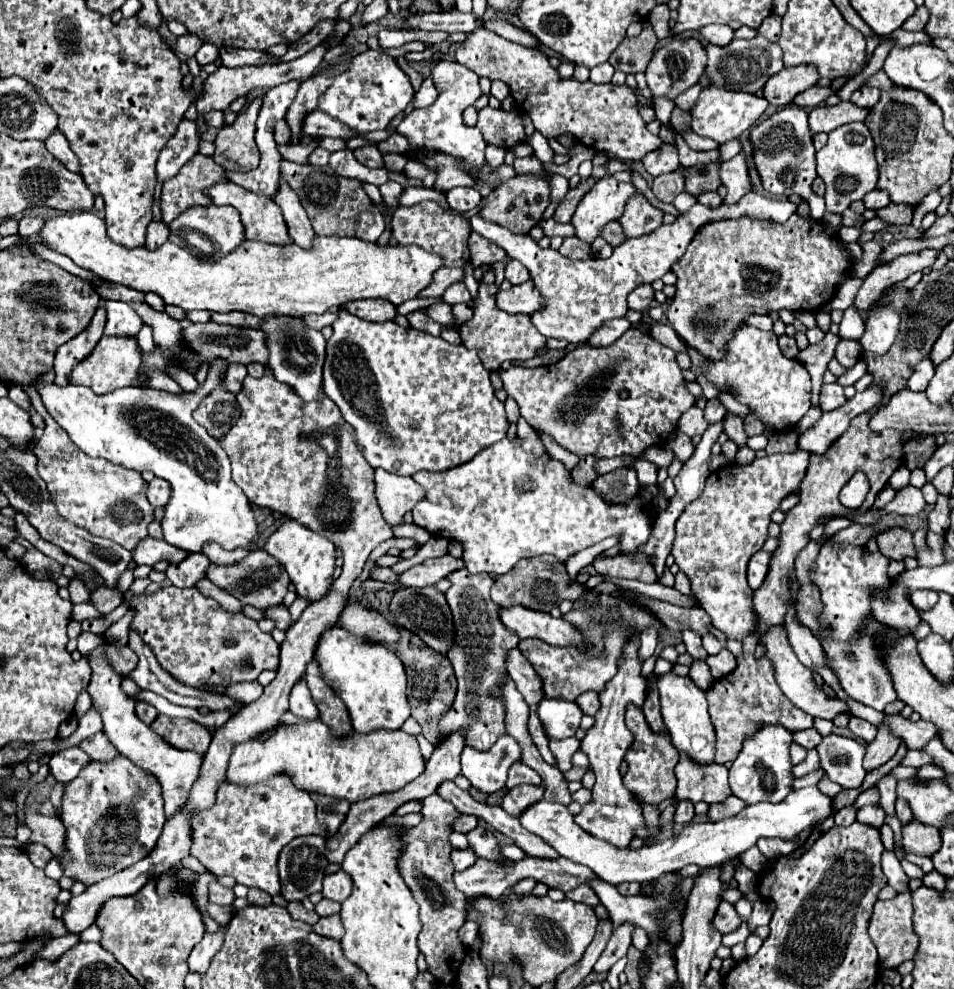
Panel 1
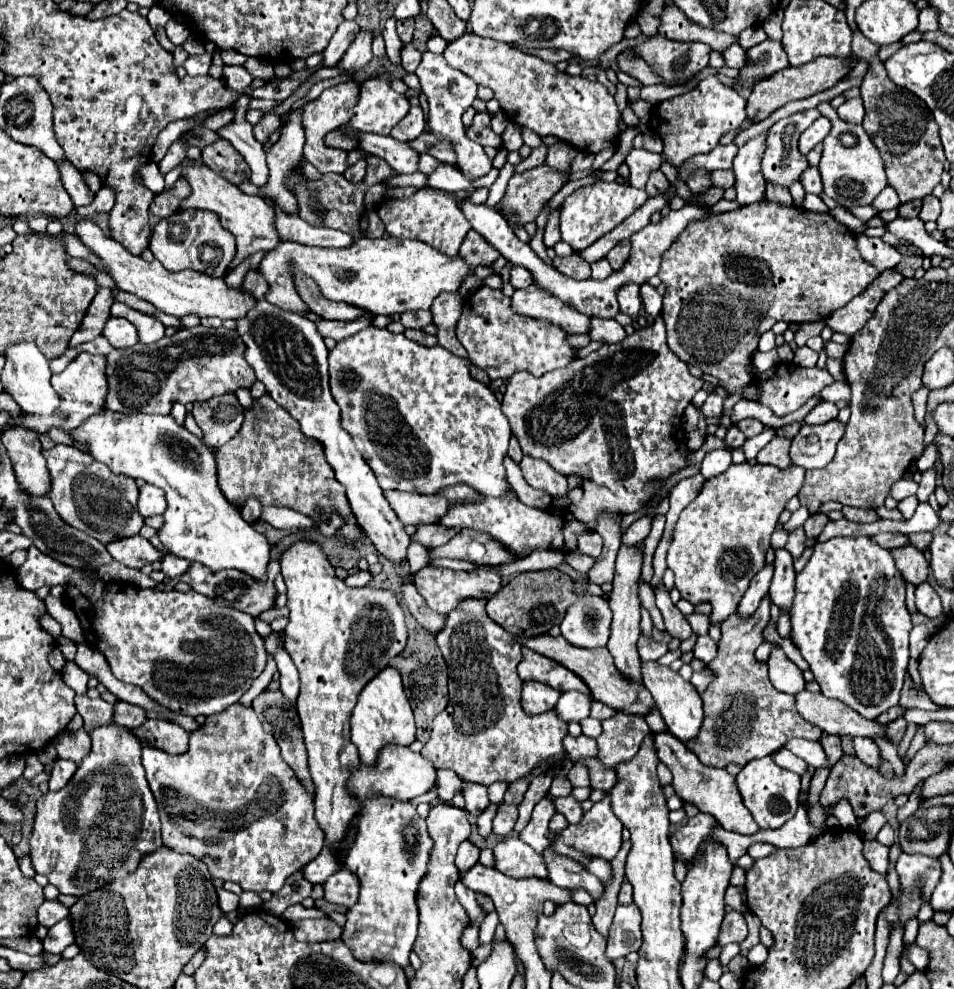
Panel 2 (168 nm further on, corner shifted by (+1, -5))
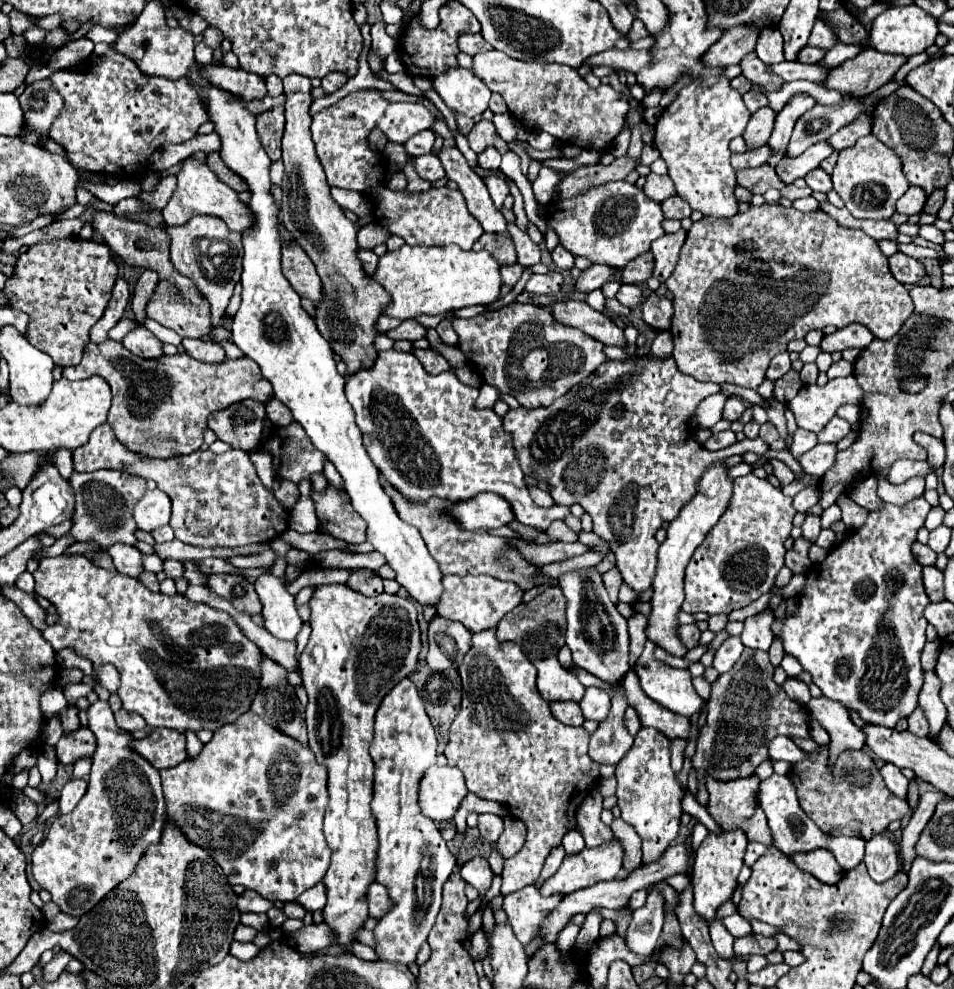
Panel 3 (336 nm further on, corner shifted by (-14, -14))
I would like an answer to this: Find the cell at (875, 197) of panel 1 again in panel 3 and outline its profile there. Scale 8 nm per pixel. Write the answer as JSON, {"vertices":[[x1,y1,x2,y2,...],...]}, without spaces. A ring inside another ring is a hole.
{"vertices":[[909,187,909,191,897,203,897,213,915,215,915,213,919,213,923,209,925,199,927,197,925,197,925,193,919,187]]}

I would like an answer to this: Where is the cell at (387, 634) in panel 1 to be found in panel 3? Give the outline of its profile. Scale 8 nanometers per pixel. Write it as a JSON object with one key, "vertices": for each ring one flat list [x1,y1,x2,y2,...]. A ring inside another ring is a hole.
{"vertices":[[341,583,317,585,309,601,311,609,311,637,305,651,299,655,303,685,309,695,307,703,307,729,309,747,315,753,319,765,327,767,329,775,329,805,325,811,323,833,327,845,331,847,331,867,323,879,327,887,327,905,323,907,325,923,335,929,337,943,355,941,357,929,363,927,367,919,365,893,369,883,375,879,375,857,377,857,377,829,371,815,373,799,373,759,369,755,369,745,373,741,373,717,381,699,405,679,417,665,421,651,421,631,417,623,417,609,409,599,399,595,381,593,377,597,367,597]]}

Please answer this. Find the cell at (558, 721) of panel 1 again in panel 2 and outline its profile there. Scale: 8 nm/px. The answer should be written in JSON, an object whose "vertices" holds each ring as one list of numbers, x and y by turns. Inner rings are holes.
{"vertices":[[570,690,570,692,564,692,560,696,560,700,556,704,556,712,566,722,570,722,570,720,584,720,584,718,590,716,590,706,592,706,592,698,588,694]]}

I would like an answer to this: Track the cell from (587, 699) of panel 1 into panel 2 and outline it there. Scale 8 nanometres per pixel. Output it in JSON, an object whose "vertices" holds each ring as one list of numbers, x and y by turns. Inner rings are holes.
{"vertices":[[592,702,592,712,590,712,592,718,596,718,596,720,608,720,608,718,612,718,614,714,616,714,614,708,604,706,602,702]]}

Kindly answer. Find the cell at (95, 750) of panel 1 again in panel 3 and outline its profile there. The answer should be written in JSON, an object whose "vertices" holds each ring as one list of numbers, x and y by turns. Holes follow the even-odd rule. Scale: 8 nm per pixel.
{"vertices":[[81,727,75,733,61,737,59,743,55,745,55,751,57,759,63,765,69,765,75,763,77,759,91,759,95,755,95,747,97,747,95,735,87,727]]}

